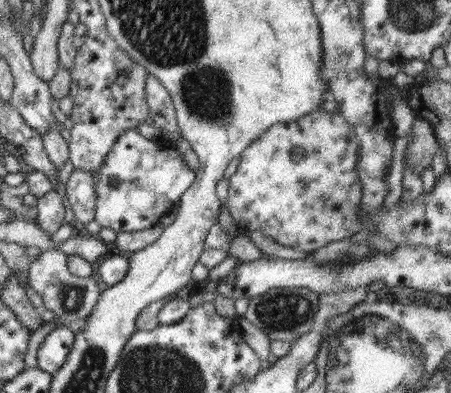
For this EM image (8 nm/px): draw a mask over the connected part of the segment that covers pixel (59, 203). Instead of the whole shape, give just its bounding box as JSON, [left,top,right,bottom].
[37,190,64,236]

